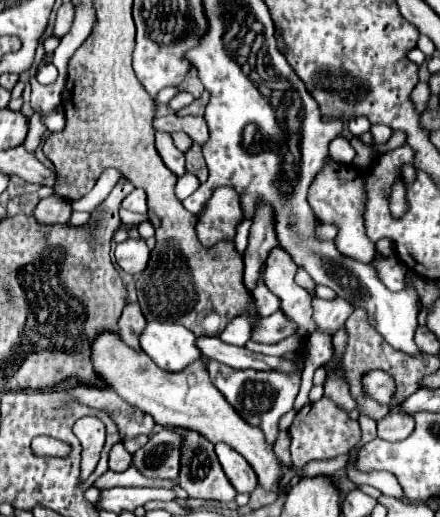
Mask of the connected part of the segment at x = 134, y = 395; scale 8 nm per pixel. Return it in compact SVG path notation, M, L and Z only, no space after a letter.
M105 333L99 335L99 339L95 339L93 343L93 363L95 371L99 371L103 381L109 387L113 387L117 395L121 395L127 403L135 405L143 413L151 415L155 423L163 427L191 427L193 431L203 433L213 443L227 443L249 461L249 465L255 469L259 477L259 483L267 491L275 485L281 463L275 457L273 447L267 447L263 431L259 431L259 427L251 427L249 423L245 423L225 401L219 389L213 387L203 367L203 359L195 361L191 367L179 373L169 373L159 369L143 351L131 351L131 347L127 347L117 335Z

